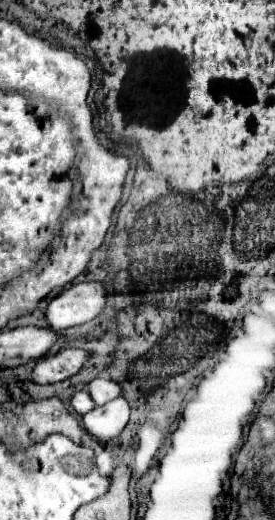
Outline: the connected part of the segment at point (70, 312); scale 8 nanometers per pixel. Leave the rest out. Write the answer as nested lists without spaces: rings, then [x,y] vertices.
[[[80,282],[62,290],[48,302],[46,322],[54,330],[78,326],[94,320],[106,302],[106,290],[98,282]]]

